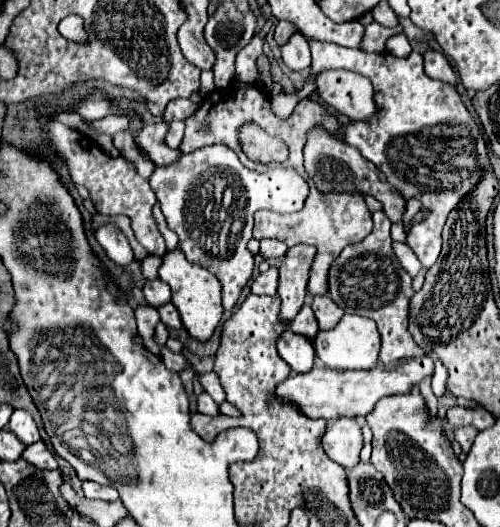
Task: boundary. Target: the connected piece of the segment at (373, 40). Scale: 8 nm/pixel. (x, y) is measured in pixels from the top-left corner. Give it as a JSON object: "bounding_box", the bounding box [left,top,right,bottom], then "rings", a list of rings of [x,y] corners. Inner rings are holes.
{"bounding_box":[361,23,403,53],"rings":[[[371,23],[371,25],[365,25],[365,35],[363,35],[363,41],[361,41],[361,49],[367,49],[367,53],[381,53],[385,51],[385,41],[395,35],[395,33],[403,32],[403,27],[399,24],[395,29],[389,29],[389,27],[383,27],[379,23]]]}

